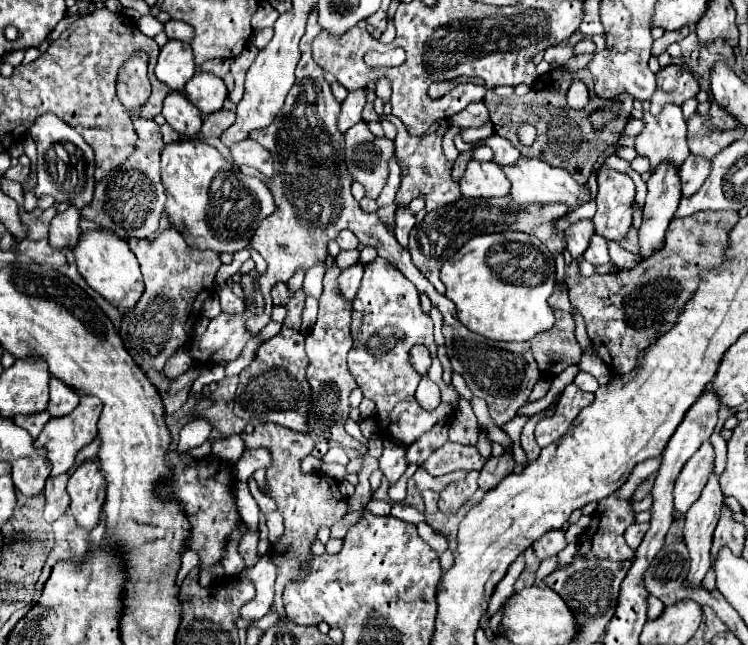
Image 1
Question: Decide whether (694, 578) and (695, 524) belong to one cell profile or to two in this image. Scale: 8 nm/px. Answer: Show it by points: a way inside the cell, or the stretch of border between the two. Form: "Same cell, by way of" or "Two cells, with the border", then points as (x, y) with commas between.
Same cell, by way of (693, 570)

